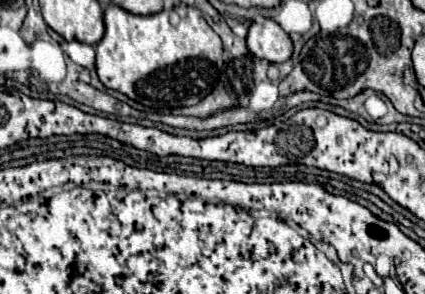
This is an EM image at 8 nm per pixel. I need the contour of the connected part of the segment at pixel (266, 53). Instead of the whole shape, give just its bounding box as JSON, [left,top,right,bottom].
[247,19,293,63]

